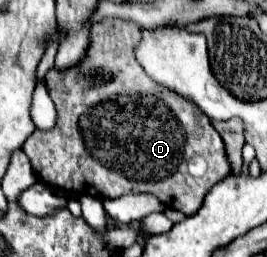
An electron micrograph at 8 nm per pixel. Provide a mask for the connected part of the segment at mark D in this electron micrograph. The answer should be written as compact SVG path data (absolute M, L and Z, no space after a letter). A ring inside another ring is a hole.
M102 21L92 27L86 55L68 69L52 67L46 73L46 89L52 97L60 121L48 133L35 129L22 151L32 163L38 181L60 187L68 193L114 199L126 193L152 193L166 207L182 211L186 217L202 207L204 195L224 175L230 173L230 159L224 141L210 125L208 117L190 99L152 81L134 57L134 45L140 41L140 27L132 21ZM188 165L206 165L202 175L194 175Z

